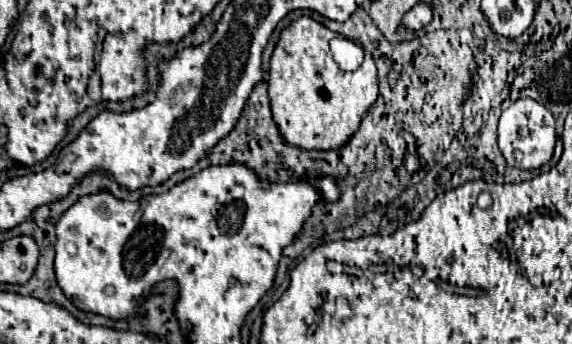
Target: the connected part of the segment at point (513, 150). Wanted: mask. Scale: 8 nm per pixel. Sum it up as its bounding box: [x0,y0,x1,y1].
[498,98,556,170]

